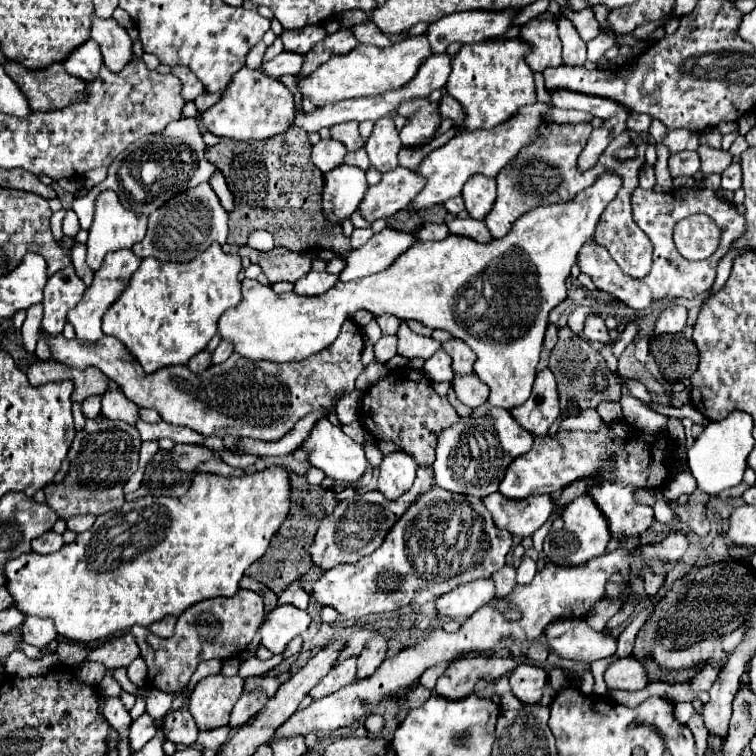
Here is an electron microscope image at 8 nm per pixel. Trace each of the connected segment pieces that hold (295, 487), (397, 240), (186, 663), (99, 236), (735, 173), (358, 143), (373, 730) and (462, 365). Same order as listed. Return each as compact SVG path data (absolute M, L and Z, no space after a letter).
M292 474L290 490L292 490L292 500L290 500L292 504L290 504L288 518L282 522L280 530L274 534L274 540L270 542L270 548L266 550L266 554L246 570L246 576L260 580L274 594L282 594L294 580L298 580L302 574L306 574L312 568L312 560L306 548L314 542L314 534L318 530L320 520L330 512L334 512L336 508L334 492L324 490L320 486L310 486L304 476Z
M384 228L360 248L354 248L342 256L334 256L330 250L320 250L318 258L344 260L344 270L338 274L338 278L342 282L350 282L350 280L364 278L364 276L386 270L402 252L406 252L414 244L414 240L416 238L412 234L394 232L392 228Z
M238 590L232 598L202 600L202 604L194 604L194 608L188 608L178 618L176 634L172 638L158 638L148 628L136 626L132 634L136 636L140 656L148 666L148 686L168 694L182 692L202 660L228 660L230 656L246 650L246 646L254 640L262 618L262 598L252 590Z
M106 190L102 192L98 198L96 198L96 204L94 204L94 222L88 230L88 242L86 242L86 248L88 248L88 266L92 270L98 270L104 262L104 256L108 252L116 252L116 250L124 250L124 248L132 248L136 242L140 242L146 234L146 216L138 216L126 208L122 208L122 204L118 202L118 196L116 192L112 190Z
M730 164L724 172L722 172L722 184L724 190L736 192L742 186L742 168L740 164Z
M346 122L346 124L336 124L330 128L330 134L334 140L342 142L350 152L358 150L364 146L364 140L358 132L358 122Z
M377 714L369 715L365 720L365 727L370 736L378 735L384 727L384 719Z
M448 340L442 344L442 348L450 354L452 358L452 368L454 368L454 374L458 376L466 376L466 374L472 374L474 372L474 360L476 360L476 354L472 352L472 348L466 346L464 340Z

